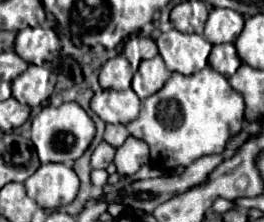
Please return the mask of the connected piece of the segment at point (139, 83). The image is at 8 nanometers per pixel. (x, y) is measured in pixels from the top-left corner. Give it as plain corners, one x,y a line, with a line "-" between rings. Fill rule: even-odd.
155,56
151,60
143,60
139,64
139,70
133,76
132,89
140,99
145,99
157,90
163,88
163,84
169,80
171,72
165,68
165,62
161,56

